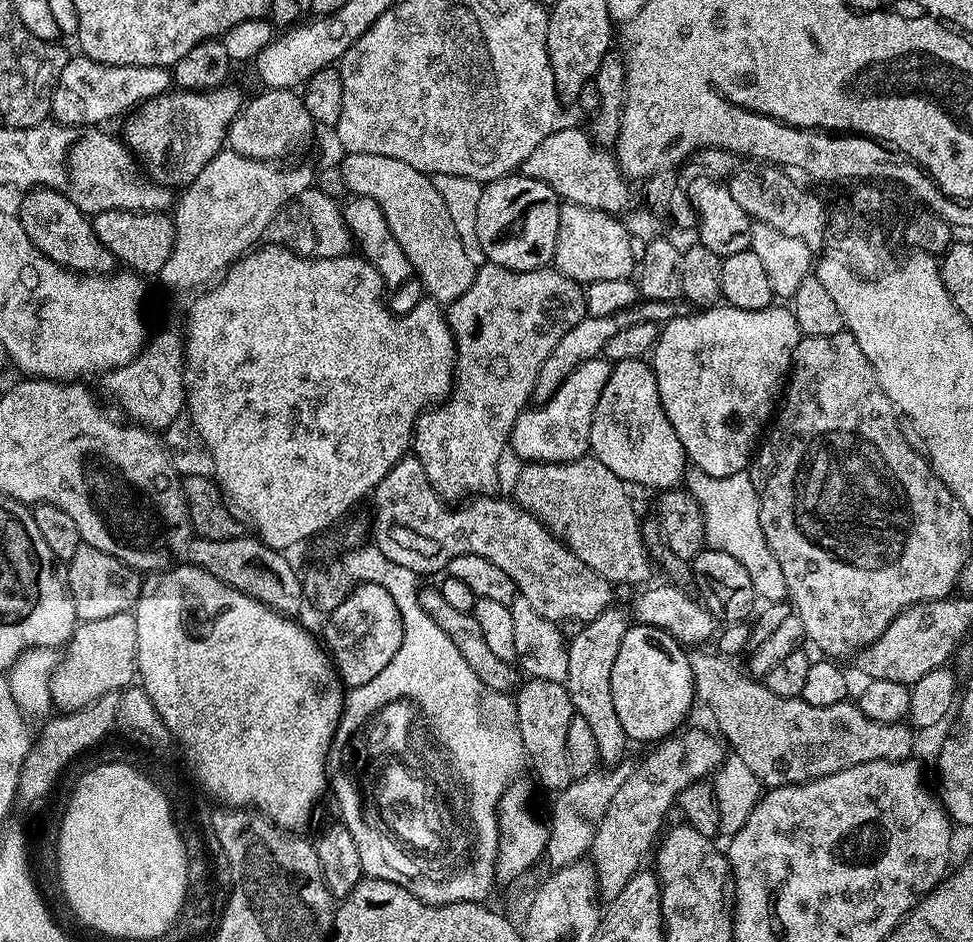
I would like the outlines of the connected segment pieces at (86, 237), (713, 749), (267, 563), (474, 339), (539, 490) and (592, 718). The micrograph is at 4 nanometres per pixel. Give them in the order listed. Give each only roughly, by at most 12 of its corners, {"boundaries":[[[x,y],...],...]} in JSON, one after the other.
{"boundaries":[[[30,188],[18,219],[43,256],[108,274],[116,257],[91,219],[53,188]],[[700,728],[659,741],[610,798],[590,860],[618,898],[680,792],[726,759]],[[252,534],[193,538],[187,559],[275,612],[296,614],[301,577]],[[485,262],[447,305],[452,391],[410,445],[491,496],[542,362],[587,315],[552,266]],[[528,462],[516,503],[613,586],[654,563],[625,481]],[[617,606],[567,641],[563,685],[616,766],[630,747],[610,670],[630,616]]]}

